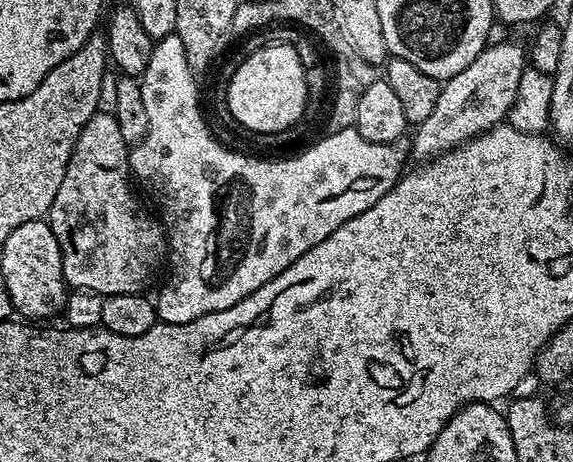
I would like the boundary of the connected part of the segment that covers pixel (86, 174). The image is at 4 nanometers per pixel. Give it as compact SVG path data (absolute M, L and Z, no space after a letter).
M109 111L96 113L75 143L49 212L63 259L66 286L90 289L105 297L140 293L157 265L157 245L164 246L167 238L154 214L141 209L129 186L129 151L130 146L119 132L119 123Z

